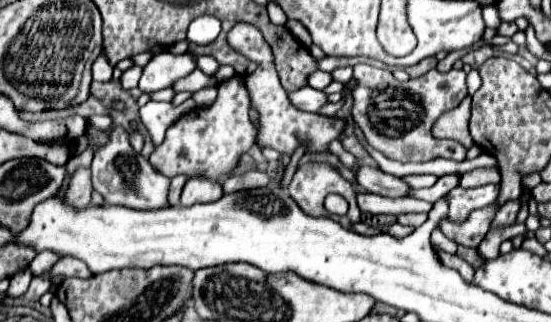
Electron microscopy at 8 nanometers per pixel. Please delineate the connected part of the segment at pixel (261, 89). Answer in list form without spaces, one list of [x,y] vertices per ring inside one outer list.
[[[243,21],[238,22],[228,33],[229,45],[244,57],[258,63],[256,71],[246,77],[246,87],[250,95],[250,105],[258,113],[258,125],[256,125],[256,145],[260,149],[272,147],[280,155],[294,155],[298,147],[306,143],[304,155],[316,155],[316,153],[330,153],[328,145],[340,137],[340,133],[346,127],[346,119],[340,117],[326,117],[320,113],[306,113],[292,105],[286,91],[282,91],[282,85],[274,65],[274,55],[270,45],[264,41],[264,37],[256,27]]]

